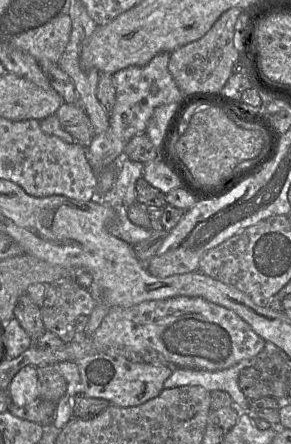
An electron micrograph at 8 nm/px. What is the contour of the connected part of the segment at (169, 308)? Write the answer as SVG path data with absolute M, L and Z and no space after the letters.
M177 296L164 300L144 301L131 307L112 307L99 328L91 336L95 346L127 347L140 352L153 349L177 368L218 371L258 357L266 341L234 311L214 304L202 297Z

